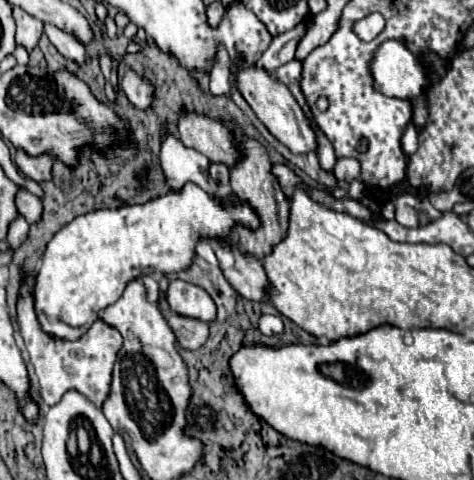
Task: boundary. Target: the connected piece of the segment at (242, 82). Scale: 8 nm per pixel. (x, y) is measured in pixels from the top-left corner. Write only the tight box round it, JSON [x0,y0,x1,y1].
[237,60,317,154]

